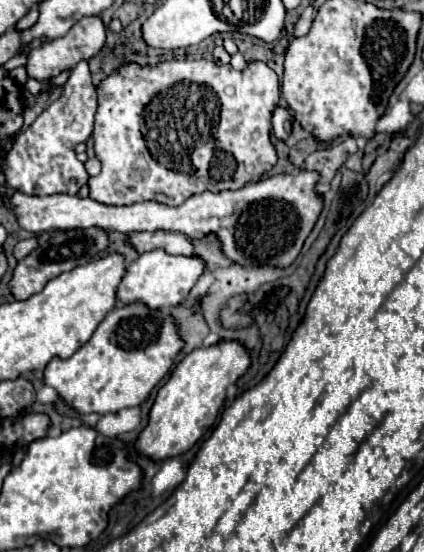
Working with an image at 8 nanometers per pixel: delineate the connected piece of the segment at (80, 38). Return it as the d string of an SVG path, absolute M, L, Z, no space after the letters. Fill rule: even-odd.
M96 16L82 18L80 22L76 22L70 28L70 32L66 36L56 38L56 40L46 40L38 48L32 48L26 56L26 66L24 68L26 68L28 76L36 78L36 80L46 80L46 78L58 76L62 70L74 68L80 60L88 60L90 56L100 52L100 48L104 46L104 38L106 38L106 26L102 24L100 18L96 18Z

